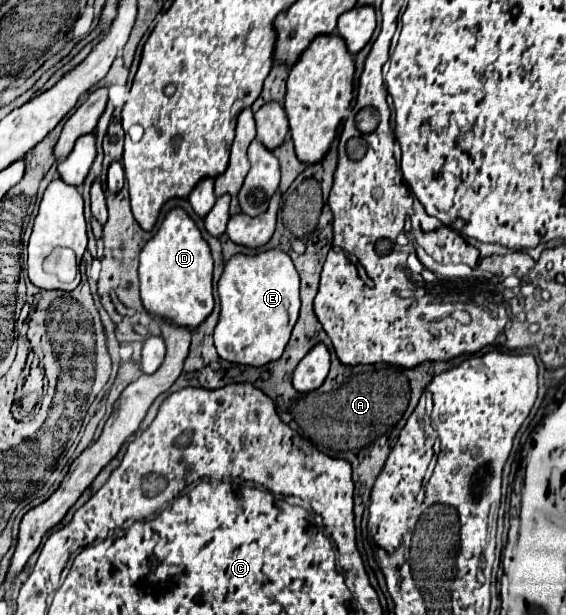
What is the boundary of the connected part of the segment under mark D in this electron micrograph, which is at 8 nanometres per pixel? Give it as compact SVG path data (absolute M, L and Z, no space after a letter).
M174 207L140 253L138 273L144 307L150 313L170 319L176 325L200 325L214 307L212 265L212 251L200 229L182 207Z

